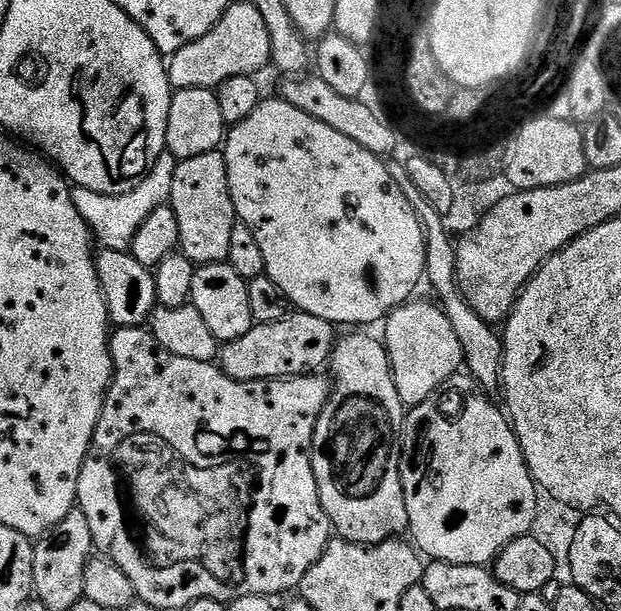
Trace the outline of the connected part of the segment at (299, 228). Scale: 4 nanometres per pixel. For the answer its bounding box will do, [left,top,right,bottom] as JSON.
[221,96,427,328]

